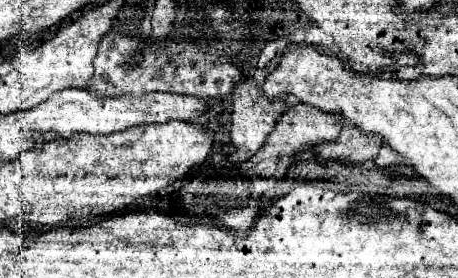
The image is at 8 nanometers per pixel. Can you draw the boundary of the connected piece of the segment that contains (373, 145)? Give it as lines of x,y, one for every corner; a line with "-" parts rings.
347,126
343,134
335,142
327,142
317,146
317,158
327,160
327,158
339,158
339,160
349,160
353,164
373,160
379,154
379,148
385,146
383,138
371,136
363,130
357,130
357,126

